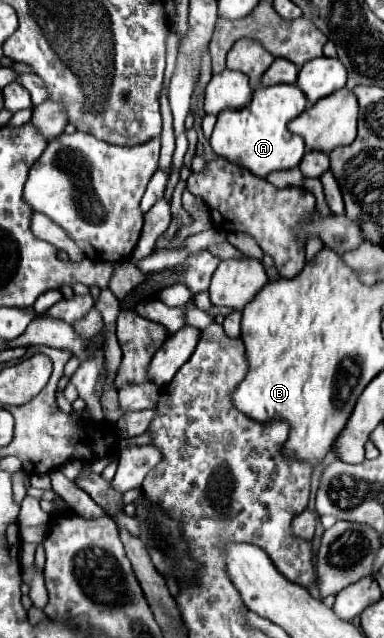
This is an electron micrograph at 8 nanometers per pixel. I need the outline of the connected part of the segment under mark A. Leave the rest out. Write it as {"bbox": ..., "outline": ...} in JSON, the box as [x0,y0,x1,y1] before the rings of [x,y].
{"bbox":[210,85,308,177],"outline":[[[272,85],[258,87],[248,107],[238,111],[222,111],[212,131],[210,145],[220,157],[248,169],[258,177],[266,177],[272,171],[294,169],[300,165],[306,153],[304,139],[288,131],[288,121],[298,117],[308,105],[306,95],[296,85]]]}

